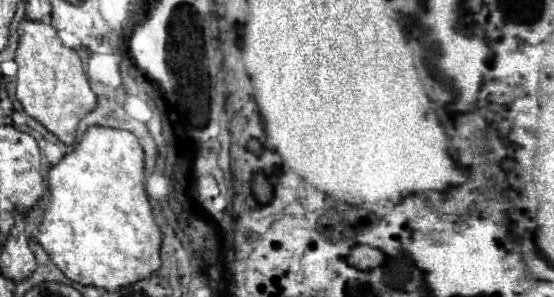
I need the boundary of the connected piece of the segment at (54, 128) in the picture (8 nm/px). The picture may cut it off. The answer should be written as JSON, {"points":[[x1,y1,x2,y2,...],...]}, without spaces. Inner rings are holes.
{"points":[[24,19,18,27,18,35,16,99,30,117,42,123,62,143,72,145,78,121,96,107,96,95,88,85,82,61,74,49,62,45,56,29,48,23]]}

